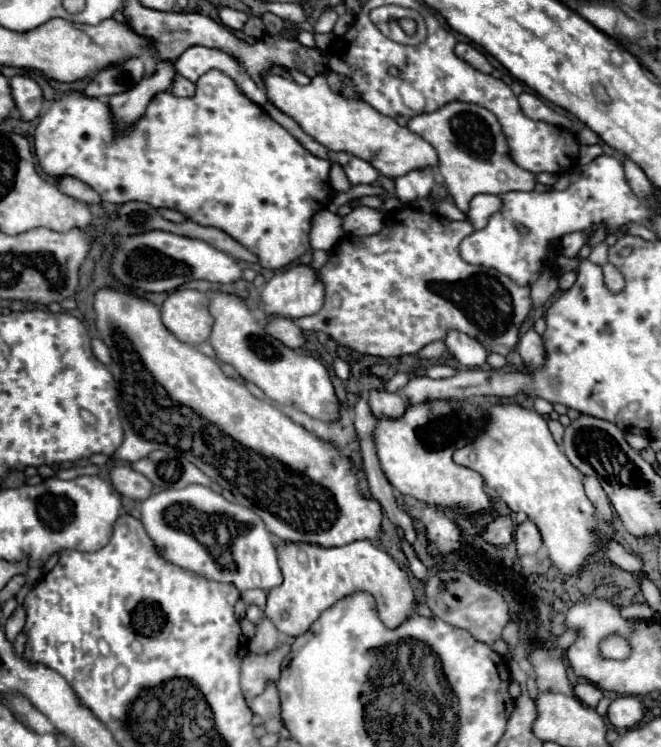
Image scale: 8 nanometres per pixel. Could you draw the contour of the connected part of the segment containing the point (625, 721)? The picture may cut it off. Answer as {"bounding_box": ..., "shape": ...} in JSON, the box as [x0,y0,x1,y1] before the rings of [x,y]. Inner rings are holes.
{"bounding_box":[608,696,644,730],"shape":[[[622,696],[622,698],[616,698],[612,704],[610,704],[610,710],[608,710],[608,720],[614,728],[618,730],[630,730],[634,726],[640,724],[640,720],[644,718],[644,706],[638,698],[634,696]]]}

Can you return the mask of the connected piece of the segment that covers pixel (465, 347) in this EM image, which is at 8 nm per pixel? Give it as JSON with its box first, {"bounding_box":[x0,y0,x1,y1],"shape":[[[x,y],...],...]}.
{"bounding_box":[444,330,488,368],"shape":[[[450,330],[444,338],[446,348],[450,350],[450,354],[464,366],[476,368],[476,366],[484,366],[486,364],[486,356],[488,350],[484,350],[484,346],[480,346],[480,342],[476,342],[474,338],[470,338],[464,332],[458,330]]]}

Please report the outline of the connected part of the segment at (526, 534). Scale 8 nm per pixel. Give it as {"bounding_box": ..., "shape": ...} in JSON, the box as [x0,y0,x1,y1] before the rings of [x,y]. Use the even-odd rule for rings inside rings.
{"bounding_box":[516,520,542,554],"shape":[[[524,520],[518,524],[516,528],[516,546],[518,546],[518,554],[534,554],[540,550],[542,546],[542,536],[536,528],[536,524],[532,520]]]}

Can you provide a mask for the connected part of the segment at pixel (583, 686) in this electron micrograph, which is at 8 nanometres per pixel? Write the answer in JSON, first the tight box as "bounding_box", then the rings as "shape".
{"bounding_box":[574,682,604,708],"shape":[[[590,682],[579,683],[574,686],[574,692],[576,696],[582,700],[582,702],[590,707],[595,708],[599,701],[604,697],[603,691],[598,686],[590,684]]]}

